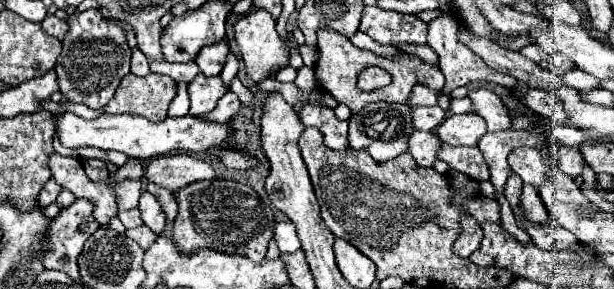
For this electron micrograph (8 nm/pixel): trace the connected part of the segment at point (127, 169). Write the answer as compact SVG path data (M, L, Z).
M128 159L128 161L124 163L124 167L120 167L120 171L112 175L112 179L114 179L114 181L122 181L122 179L126 179L128 175L144 175L144 167L142 167L142 163L140 163L138 159Z

